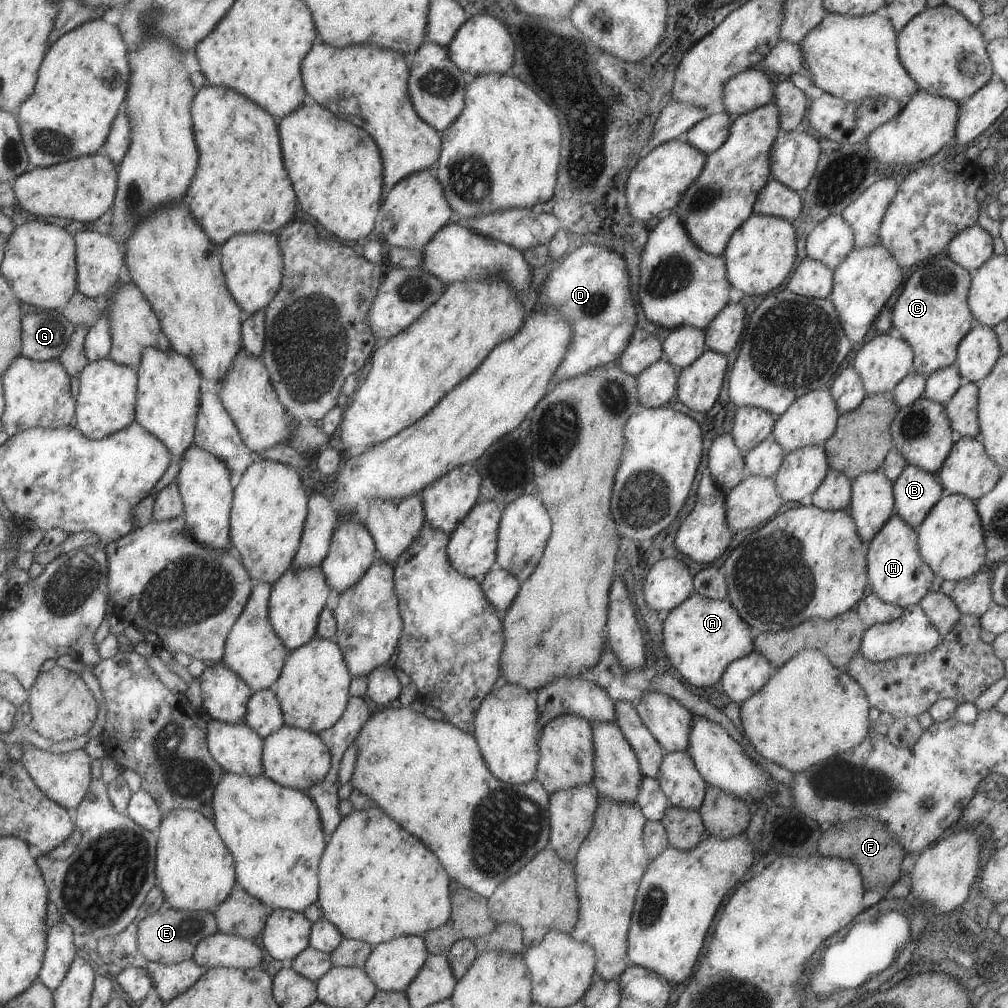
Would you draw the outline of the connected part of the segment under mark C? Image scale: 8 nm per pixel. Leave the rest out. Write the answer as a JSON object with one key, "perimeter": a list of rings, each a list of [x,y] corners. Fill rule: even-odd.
{"perimeter":[[[947,254],[936,256],[920,264],[911,276],[905,280],[903,291],[893,305],[891,318],[892,331],[911,347],[914,354],[912,370],[915,370],[917,374],[923,375],[924,378],[930,372],[933,372],[933,370],[945,368],[945,366],[949,366],[955,362],[959,341],[975,324],[966,301],[970,278],[971,273],[966,271],[962,266],[955,264]]]}

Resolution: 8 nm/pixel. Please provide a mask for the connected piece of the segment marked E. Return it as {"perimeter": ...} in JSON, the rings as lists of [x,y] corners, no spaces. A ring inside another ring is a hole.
{"perimeter":[[[163,906],[138,922],[136,939],[139,952],[147,961],[172,965],[191,959],[195,945],[217,930],[215,919],[209,911],[186,911]]]}

